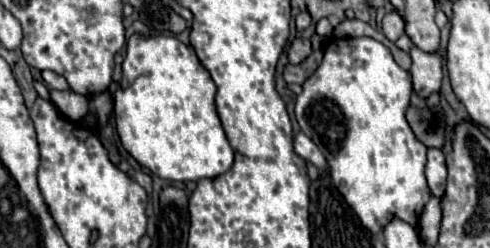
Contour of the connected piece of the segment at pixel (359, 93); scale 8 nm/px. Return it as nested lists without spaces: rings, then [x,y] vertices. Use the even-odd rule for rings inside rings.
[[[339,38],[325,48],[321,64],[313,76],[303,82],[303,92],[295,100],[295,118],[301,132],[325,154],[333,184],[343,192],[347,204],[351,204],[361,224],[371,232],[381,232],[391,218],[401,218],[411,226],[417,226],[419,216],[431,198],[425,180],[427,148],[417,140],[405,120],[411,94],[411,74],[395,64],[389,48],[371,38]]]

